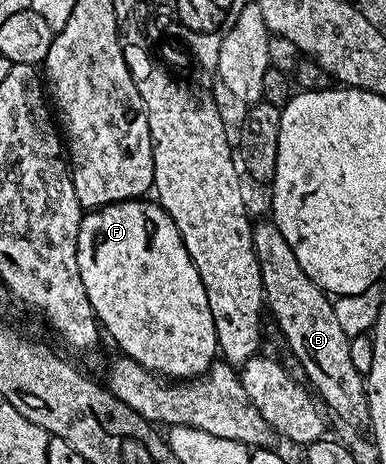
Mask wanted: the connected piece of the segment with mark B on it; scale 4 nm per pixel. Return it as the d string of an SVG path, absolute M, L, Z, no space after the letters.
M271 219L256 221L252 226L252 242L264 284L267 308L276 316L276 325L292 348L298 364L304 368L307 384L325 406L329 405L340 417L363 422L368 416L368 394L365 374L359 373L351 359L351 340L338 323L329 294L302 271L302 263L294 259L290 243L282 239L276 222Z

